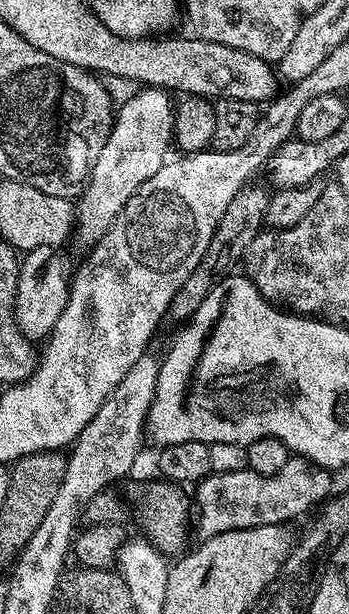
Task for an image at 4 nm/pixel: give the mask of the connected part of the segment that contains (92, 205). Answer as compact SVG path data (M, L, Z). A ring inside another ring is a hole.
M151 86L141 87L124 105L117 107L111 128L107 129L103 137L104 145L98 154L98 162L94 162L94 170L90 174L87 186L75 201L76 205L76 227L74 229L74 240L80 244L94 246L110 230L112 223L118 218L118 214L130 202L130 198L142 186L142 182L150 182L154 174L169 159L168 146L173 143L173 132L175 130L174 100L163 88Z

